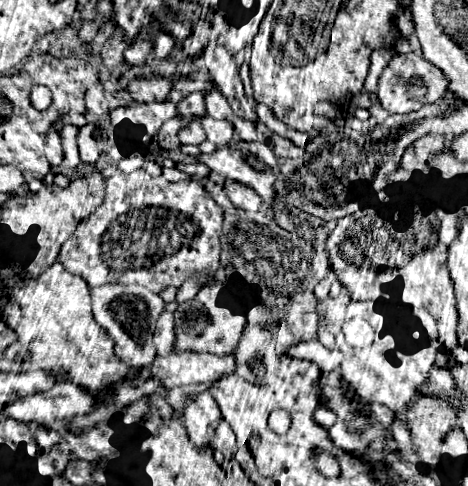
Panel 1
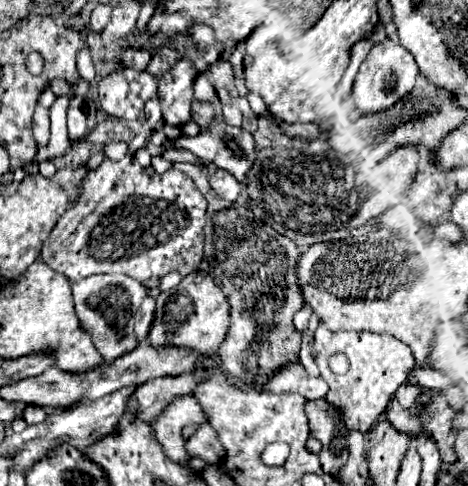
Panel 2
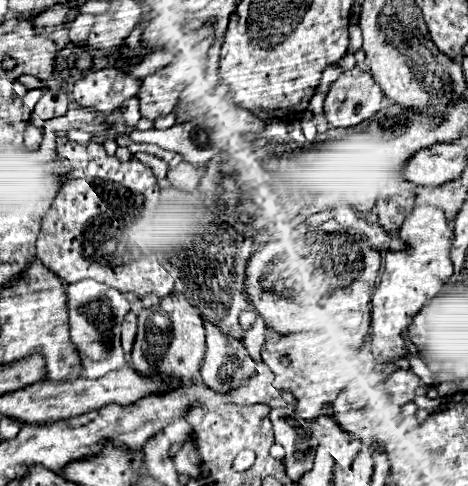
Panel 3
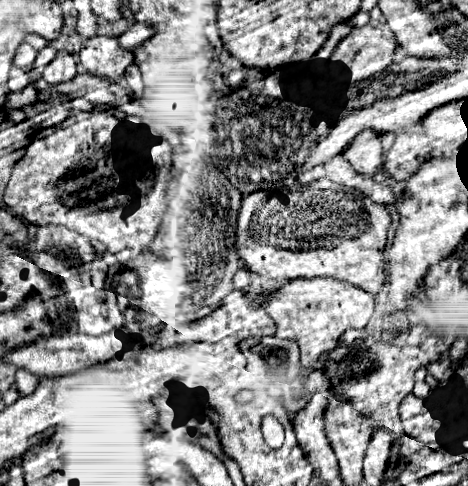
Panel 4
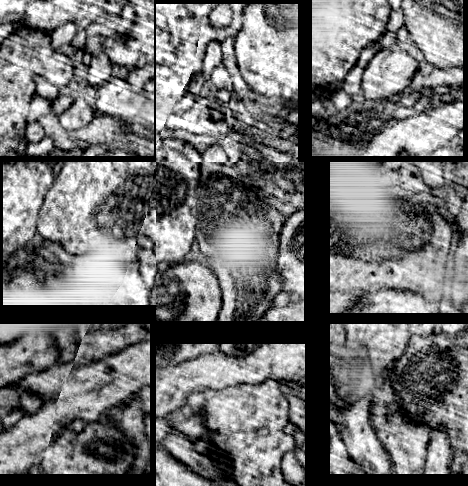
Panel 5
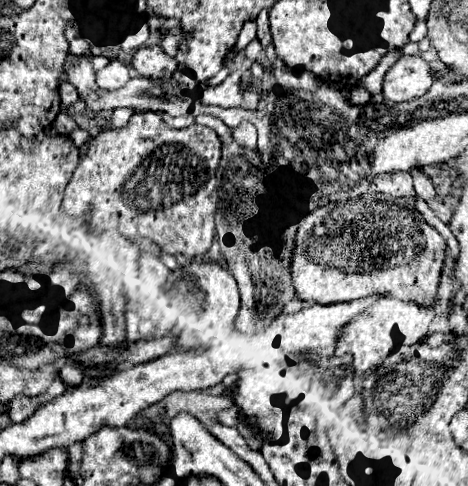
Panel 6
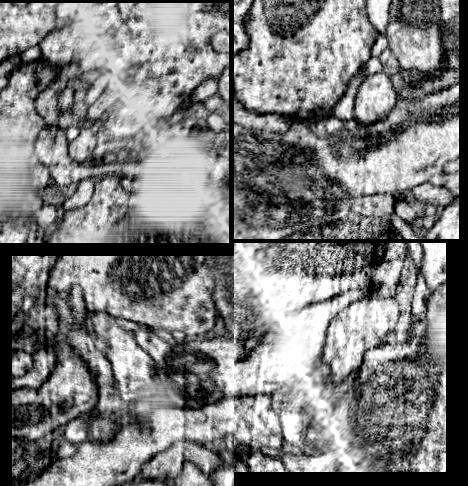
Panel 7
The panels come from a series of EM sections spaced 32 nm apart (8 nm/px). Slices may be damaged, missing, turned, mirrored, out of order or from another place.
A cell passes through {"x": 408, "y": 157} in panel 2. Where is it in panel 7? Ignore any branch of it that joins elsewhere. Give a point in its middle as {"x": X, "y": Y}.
{"x": 405, "y": 211}

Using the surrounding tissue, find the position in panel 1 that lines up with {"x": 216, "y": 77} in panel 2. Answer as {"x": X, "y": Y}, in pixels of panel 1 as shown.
{"x": 229, "y": 95}

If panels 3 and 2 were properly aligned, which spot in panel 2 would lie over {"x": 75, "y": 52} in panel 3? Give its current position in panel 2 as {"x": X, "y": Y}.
{"x": 94, "y": 47}

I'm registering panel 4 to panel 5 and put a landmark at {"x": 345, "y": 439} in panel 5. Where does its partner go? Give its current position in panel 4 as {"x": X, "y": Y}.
{"x": 296, "y": 434}

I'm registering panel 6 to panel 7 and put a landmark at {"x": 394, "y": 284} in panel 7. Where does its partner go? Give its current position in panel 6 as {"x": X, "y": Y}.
{"x": 433, "y": 286}

